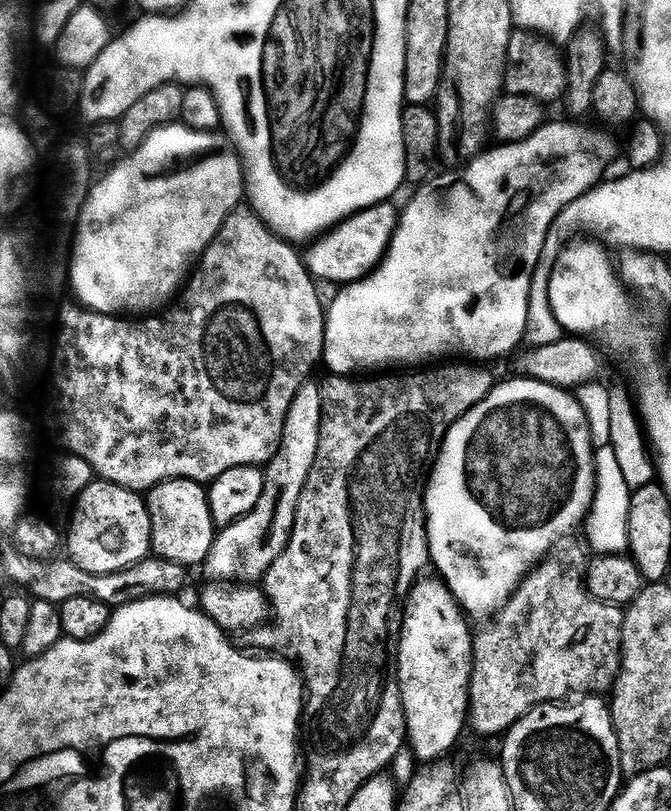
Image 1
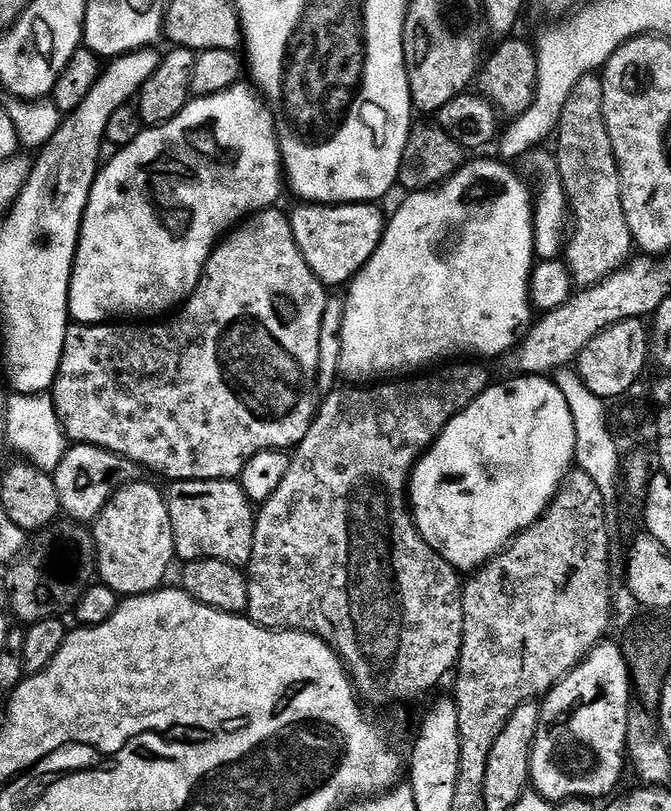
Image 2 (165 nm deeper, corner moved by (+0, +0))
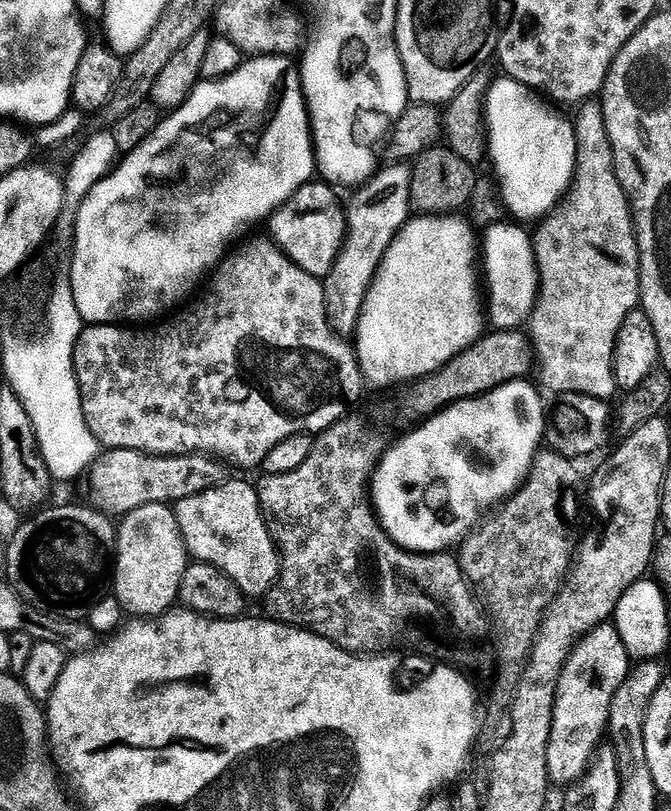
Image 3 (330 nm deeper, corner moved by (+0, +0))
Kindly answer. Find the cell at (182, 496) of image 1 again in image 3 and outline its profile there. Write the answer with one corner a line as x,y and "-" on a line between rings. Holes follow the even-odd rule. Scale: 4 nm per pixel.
233,478
226,486
194,494
194,498
182,498
174,511
189,557
220,568
245,597
264,596
281,583
282,553
255,487

